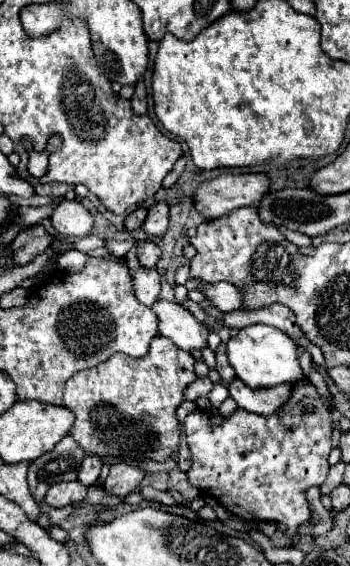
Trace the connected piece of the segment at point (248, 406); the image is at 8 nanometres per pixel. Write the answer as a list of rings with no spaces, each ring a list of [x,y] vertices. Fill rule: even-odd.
[[[236,377],[228,383],[228,391],[238,407],[260,415],[272,415],[282,403],[286,403],[286,399],[290,397],[292,385],[278,385],[272,389],[248,389]]]

